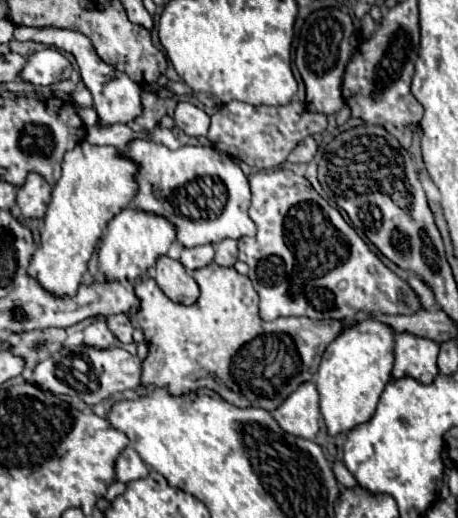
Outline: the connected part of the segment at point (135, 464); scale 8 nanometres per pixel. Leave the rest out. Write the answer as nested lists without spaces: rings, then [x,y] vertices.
[[[127,447],[115,463],[115,473],[117,473],[117,481],[129,483],[129,481],[147,477],[149,467],[143,463],[143,459],[137,455],[137,451],[133,447]]]

